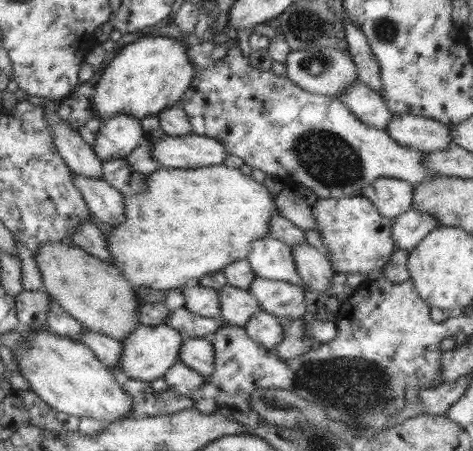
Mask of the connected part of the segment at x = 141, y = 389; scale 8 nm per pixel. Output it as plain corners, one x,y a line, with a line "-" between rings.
115,375
118,383
128,395
132,396
133,411
129,414
131,418
143,416
170,416
173,412
182,409
192,409
195,402
188,396
179,394
171,388
164,392
154,391
150,382

